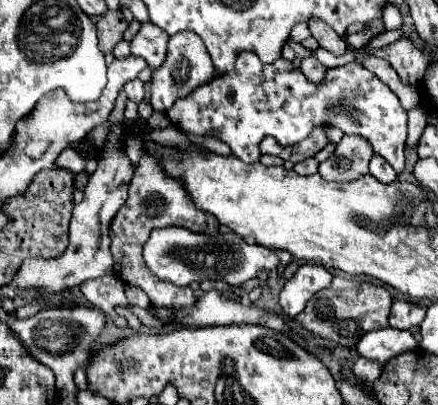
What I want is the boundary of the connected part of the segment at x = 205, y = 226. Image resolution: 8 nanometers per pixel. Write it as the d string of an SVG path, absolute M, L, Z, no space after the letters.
M144 156L140 164L136 166L134 178L130 182L130 192L126 204L120 208L116 214L112 228L110 228L110 238L112 238L112 256L114 256L114 272L116 276L132 286L142 288L148 296L150 302L158 308L180 308L180 306L192 306L196 302L194 294L190 288L178 288L172 286L170 282L158 280L148 266L144 266L142 258L142 246L148 240L148 234L154 228L164 228L164 226L182 226L194 232L204 232L204 234L216 234L218 232L218 222L216 218L204 214L198 210L192 200L188 200L188 192L180 184L180 180L166 178L166 174L160 170L160 162L152 156Z

